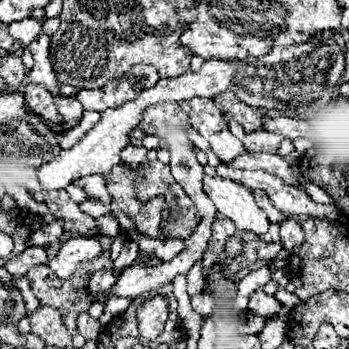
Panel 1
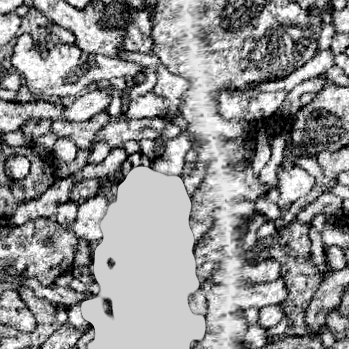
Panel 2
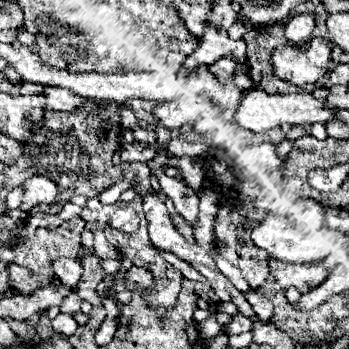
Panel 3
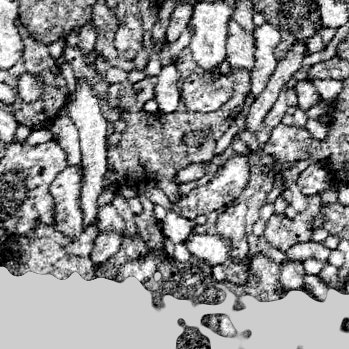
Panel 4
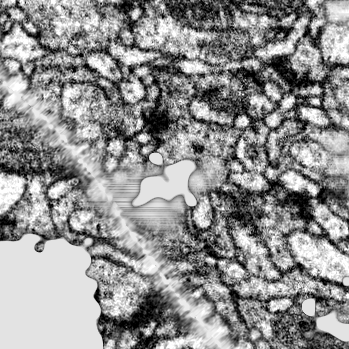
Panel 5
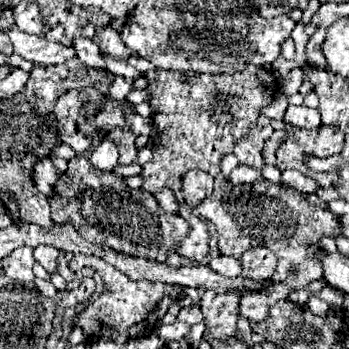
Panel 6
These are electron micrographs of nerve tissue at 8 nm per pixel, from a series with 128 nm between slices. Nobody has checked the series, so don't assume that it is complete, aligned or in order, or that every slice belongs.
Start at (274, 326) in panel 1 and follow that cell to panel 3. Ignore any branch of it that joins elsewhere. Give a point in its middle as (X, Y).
(263, 308)

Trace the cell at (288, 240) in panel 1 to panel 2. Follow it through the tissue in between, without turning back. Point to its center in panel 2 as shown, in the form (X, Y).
(66, 213)

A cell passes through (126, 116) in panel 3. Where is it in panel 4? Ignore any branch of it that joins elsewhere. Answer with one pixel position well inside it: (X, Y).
(123, 207)

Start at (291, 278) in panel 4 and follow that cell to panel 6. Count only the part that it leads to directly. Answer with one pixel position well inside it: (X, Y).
(19, 265)

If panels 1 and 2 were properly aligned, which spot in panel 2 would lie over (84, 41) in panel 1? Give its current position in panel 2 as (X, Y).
(272, 40)

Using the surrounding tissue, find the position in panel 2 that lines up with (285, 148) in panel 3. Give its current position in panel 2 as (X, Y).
(57, 147)

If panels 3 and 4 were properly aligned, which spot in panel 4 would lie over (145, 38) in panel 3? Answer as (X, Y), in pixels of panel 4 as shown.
(49, 233)

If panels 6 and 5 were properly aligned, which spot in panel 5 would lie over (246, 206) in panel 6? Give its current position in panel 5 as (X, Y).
(237, 199)

